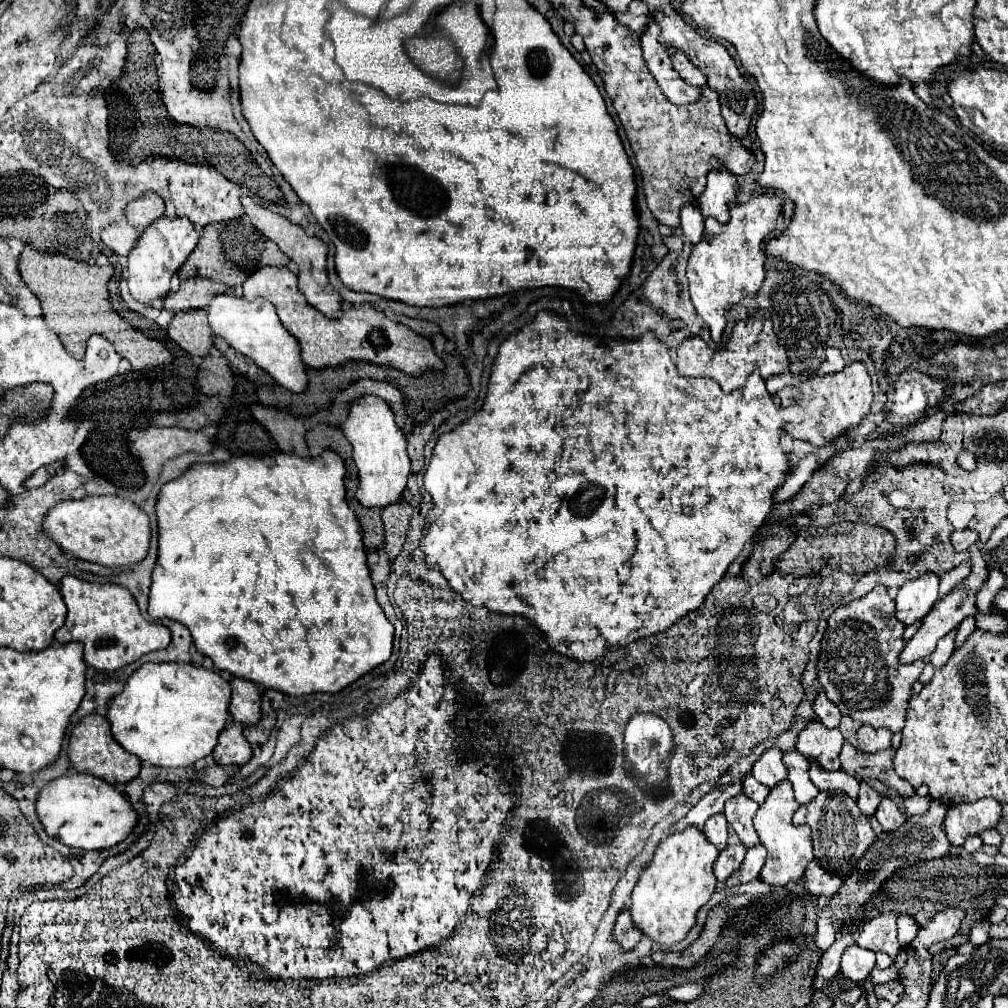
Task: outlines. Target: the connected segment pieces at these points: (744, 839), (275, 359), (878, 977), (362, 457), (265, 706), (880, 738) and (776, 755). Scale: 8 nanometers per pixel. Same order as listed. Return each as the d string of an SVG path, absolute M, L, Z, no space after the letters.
M743 793L739 797L733 797L731 801L727 801L727 805L723 809L729 825L733 825L735 833L739 835L739 839L745 847L759 843L759 837L757 837L755 827L753 827L753 815L757 809L759 809L759 803L751 801Z
M221 293L211 299L207 305L209 313L209 325L215 331L215 335L221 335L233 349L253 359L261 369L265 369L281 387L301 393L307 387L307 375L305 365L301 361L299 343L297 339L281 325L275 305L263 297L257 297L255 301L247 301L243 295L229 295Z
M891 965L884 970L881 970L875 966L870 973L870 977L874 985L879 983L884 984L885 982L887 983L893 979L898 978L898 972L895 969L894 965Z
M363 395L349 403L349 413L341 423L341 429L347 441L353 445L353 461L359 473L359 489L355 493L357 501L363 507L383 507L399 501L407 485L409 457L405 451L405 435L395 423L395 415L391 413L389 405L375 395Z
M267 695L261 697L261 713L263 715L261 715L261 719L255 725L243 727L243 733L245 733L247 741L253 743L253 745L267 743L267 739L269 739L273 727L275 727L275 721L277 721L277 715L275 715L275 711L273 711L271 701L269 701Z
M865 725L857 731L857 743L861 751L867 753L875 753L881 749L889 749L891 745L891 733L889 731L875 731L875 729L867 729Z
M777 747L767 749L767 751L755 761L751 775L753 775L757 781L761 781L763 785L767 785L769 789L771 789L773 785L777 785L779 781L787 779L787 767L783 765L781 755L783 755L783 751L779 751Z

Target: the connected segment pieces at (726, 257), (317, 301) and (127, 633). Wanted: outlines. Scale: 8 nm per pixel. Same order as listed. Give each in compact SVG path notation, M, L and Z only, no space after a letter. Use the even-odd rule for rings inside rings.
M761 195L749 199L747 203L731 201L729 203L729 223L719 223L713 217L705 219L703 239L693 245L687 279L689 293L697 315L709 325L711 339L719 341L725 329L725 309L731 303L739 303L743 297L755 293L765 279L765 253L763 241L775 231L777 217L781 213L783 199L777 195ZM775 219L775 227L773 227Z
M241 197L241 205L245 215L251 219L251 223L271 241L277 243L277 247L297 265L297 279L299 279L299 289L301 293L307 297L307 301L311 305L315 305L315 309L319 309L321 313L327 313L329 317L339 317L339 309L343 299L339 297L339 293L333 289L333 285L329 283L327 275L325 275L325 257L327 257L327 245L317 239L317 237L309 237L299 225L293 225L289 219L261 207L259 203L255 203L251 197Z
M65 575L59 591L67 605L67 619L61 629L55 631L59 643L81 641L85 645L85 663L99 671L115 671L141 655L165 649L171 641L171 631L161 625L143 619L133 595L121 585L101 585Z

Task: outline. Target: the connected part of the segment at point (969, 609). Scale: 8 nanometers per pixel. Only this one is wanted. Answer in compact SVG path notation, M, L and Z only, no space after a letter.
M959 583L949 595L939 599L937 605L933 605L933 609L923 619L921 629L913 635L913 639L907 641L901 653L901 661L911 663L915 659L929 657L935 651L939 639L955 631L965 617L977 613L975 609L977 593L979 591L967 593L963 583Z

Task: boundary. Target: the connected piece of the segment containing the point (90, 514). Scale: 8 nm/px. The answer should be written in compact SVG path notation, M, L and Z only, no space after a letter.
M115 495L85 497L79 501L67 499L53 505L43 517L43 533L73 557L105 567L123 567L141 561L147 555L151 539L149 517L133 501Z

